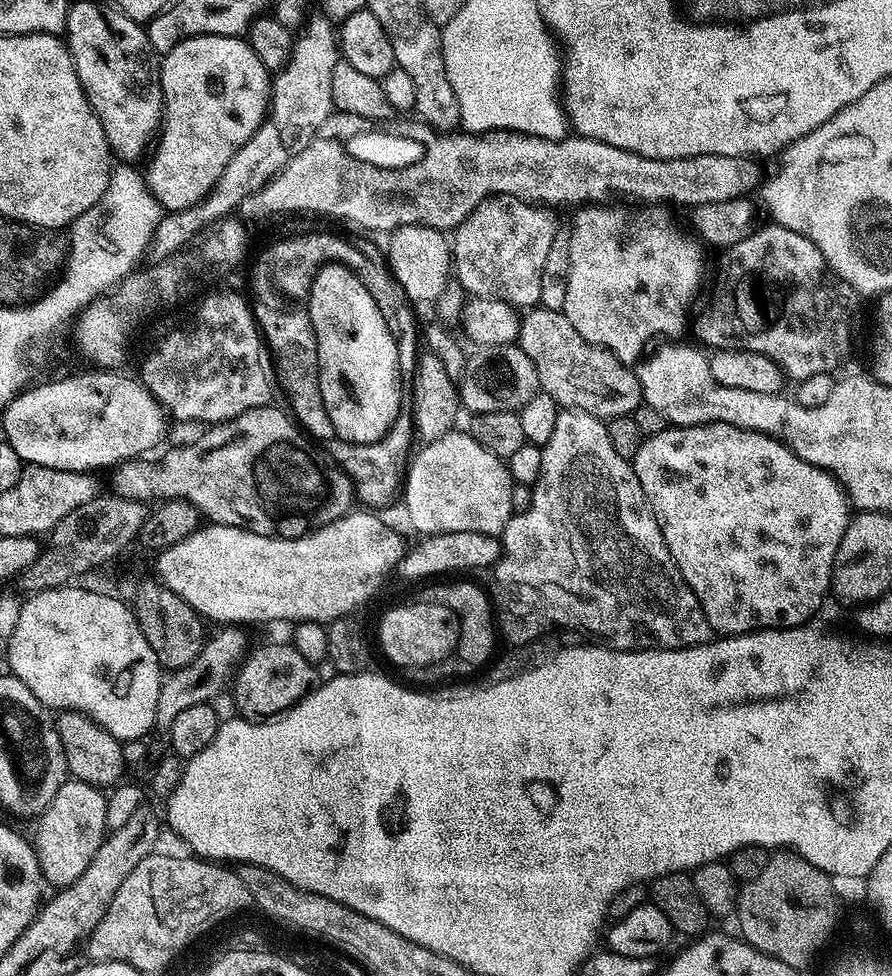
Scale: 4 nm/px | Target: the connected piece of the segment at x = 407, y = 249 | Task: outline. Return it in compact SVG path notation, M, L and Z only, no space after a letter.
M407 224L397 228L387 237L387 240L386 264L409 300L412 302L434 300L445 293L444 286L448 276L450 280L454 265L449 237L441 229L428 228L424 224Z

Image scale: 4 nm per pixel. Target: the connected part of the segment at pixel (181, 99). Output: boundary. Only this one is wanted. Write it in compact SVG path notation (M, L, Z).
M195 36L183 40L174 46L174 50L163 53L158 64L158 75L160 93L164 95L164 115L151 153L152 161L146 167L146 179L161 209L181 212L210 194L218 178L222 178L226 162L238 154L238 150L264 121L272 95L270 73L258 54L254 54L247 39L238 36Z

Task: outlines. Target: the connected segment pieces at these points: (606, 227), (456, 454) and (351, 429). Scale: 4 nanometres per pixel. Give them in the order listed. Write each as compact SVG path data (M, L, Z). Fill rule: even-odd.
M580 206L575 209L576 217L573 218L572 224L570 223L570 278L566 282L566 302L563 306L563 313L566 318L570 318L570 326L574 326L574 330L578 330L578 334L582 334L582 338L586 342L590 342L591 344L597 344L600 348L609 348L615 354L615 356L620 359L623 364L627 364L629 366L635 365L637 361L641 359L645 355L646 349L644 347L647 346L651 340L656 340L659 336L662 337L665 341L672 342L677 338L683 337L680 336L684 332L684 327L688 324L688 311L692 308L692 303L696 300L696 295L700 292L700 287L704 284L704 250L706 250L705 245L701 243L699 239L695 235L690 234L687 236L686 233L683 232L682 229L679 228L678 225L675 224L674 221L671 220L670 217L667 216L665 209L660 206L648 206L645 212L631 212L628 208L598 208L602 206Z
M453 430L442 438L427 441L424 449L411 457L407 467L407 477L403 483L402 501L408 511L408 520L416 534L433 536L451 532L473 532L499 537L504 527L512 519L511 488L514 483L508 472L507 463L501 457L490 454L467 431Z
M328 264L316 271L312 288L308 292L306 309L317 338L322 402L333 422L335 435L350 443L378 443L394 426L394 420L399 414L402 379L396 334L388 327L382 310L378 310L378 302L370 298L370 290L366 290L354 273L341 264Z

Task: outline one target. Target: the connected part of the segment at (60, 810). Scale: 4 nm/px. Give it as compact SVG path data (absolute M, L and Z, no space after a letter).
M71 778L54 794L50 806L40 813L36 828L34 847L40 874L45 885L53 884L59 890L73 884L90 866L90 858L98 854L98 846L102 846L106 835L106 802L107 795L101 789L81 780Z

